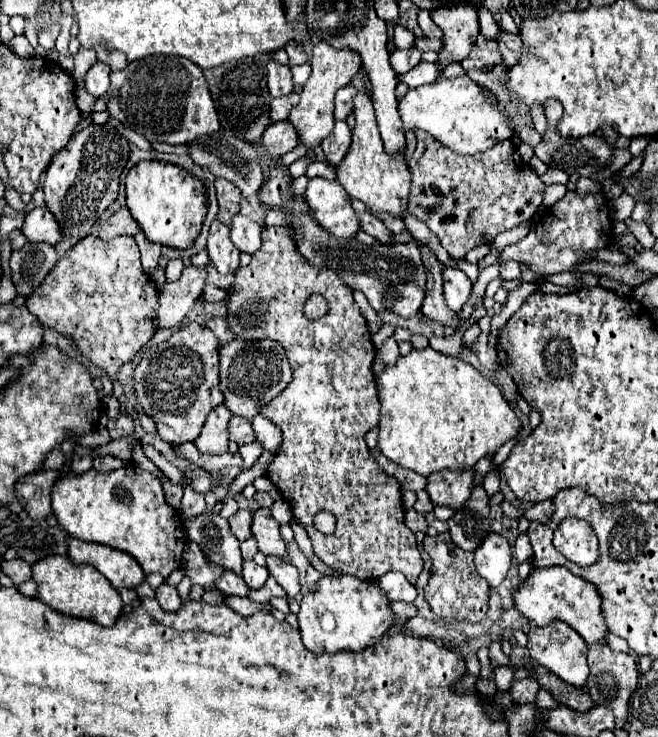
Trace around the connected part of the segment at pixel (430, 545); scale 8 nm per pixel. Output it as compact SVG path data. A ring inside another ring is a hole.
M440 533L436 537L426 535L424 549L428 551L432 561L431 576L428 585L424 587L426 603L430 605L432 613L436 617L448 619L448 621L462 621L462 623L478 623L486 617L488 609L488 593L490 587L486 579L482 579L472 563L472 553L458 549L448 533Z

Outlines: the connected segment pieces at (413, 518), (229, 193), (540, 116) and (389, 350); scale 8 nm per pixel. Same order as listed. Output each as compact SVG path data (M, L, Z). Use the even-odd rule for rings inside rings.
M406 509L406 525L408 525L414 533L418 533L418 531L426 531L428 521L426 521L426 517L420 515L416 509Z
M216 179L216 195L218 195L218 221L222 221L224 225L230 225L232 217L240 211L240 191L238 187L234 187L234 183L226 181L226 179Z
M534 105L530 111L530 114L537 132L540 135L543 135L548 125L548 121L544 113L544 108L541 105Z
M388 337L388 339L384 341L384 345L380 347L378 355L380 355L380 359L384 361L384 365L394 365L394 363L396 363L396 359L400 357L400 353L398 353L398 343L396 343L396 339L394 339L394 337Z

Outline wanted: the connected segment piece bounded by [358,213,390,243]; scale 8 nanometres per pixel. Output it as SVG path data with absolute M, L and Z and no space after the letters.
M360 213L358 219L360 219L362 231L366 231L372 237L376 237L380 243L388 243L390 241L390 231L386 229L386 225L378 217L374 217L370 213Z

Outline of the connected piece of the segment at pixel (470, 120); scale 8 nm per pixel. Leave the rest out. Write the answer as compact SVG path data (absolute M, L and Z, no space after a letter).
M470 77L438 79L434 83L408 89L398 103L398 113L404 121L404 129L422 129L438 139L444 147L452 147L458 155L474 155L490 149L494 143L510 139L516 131L504 121L504 115L496 105L490 105Z

